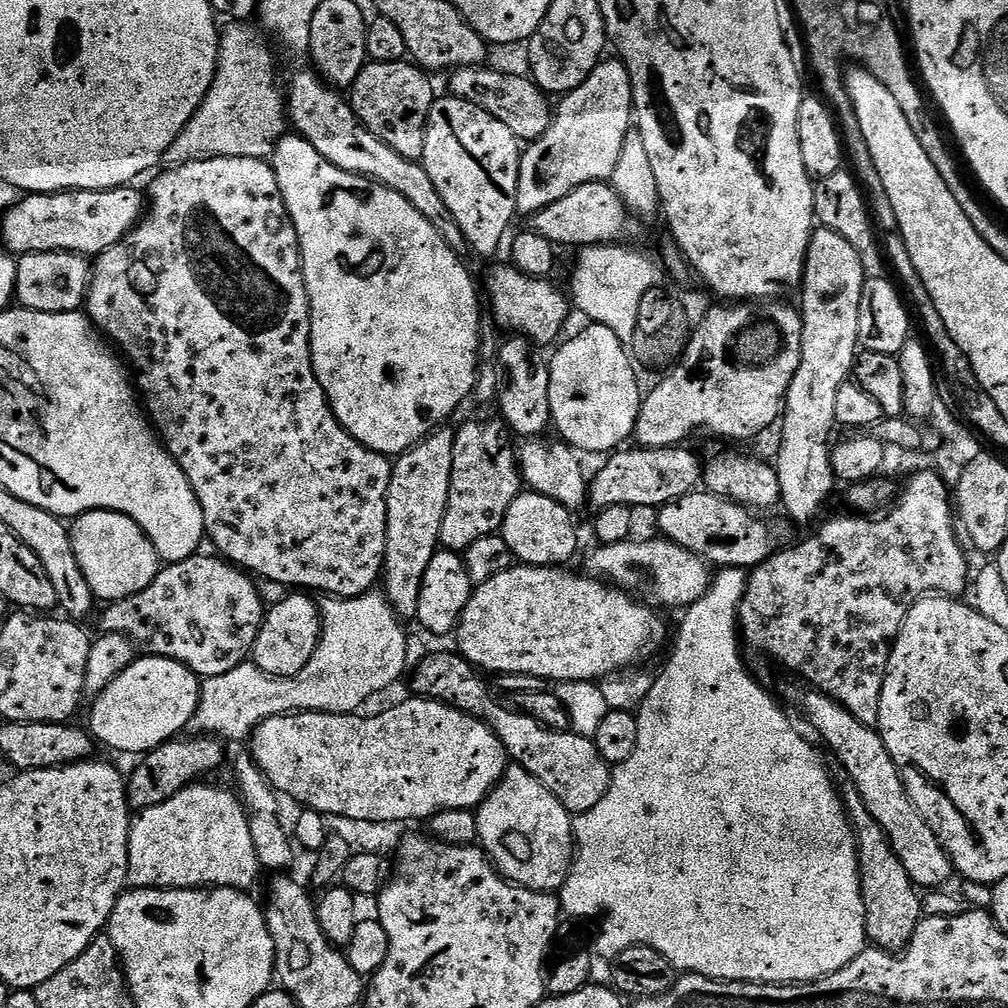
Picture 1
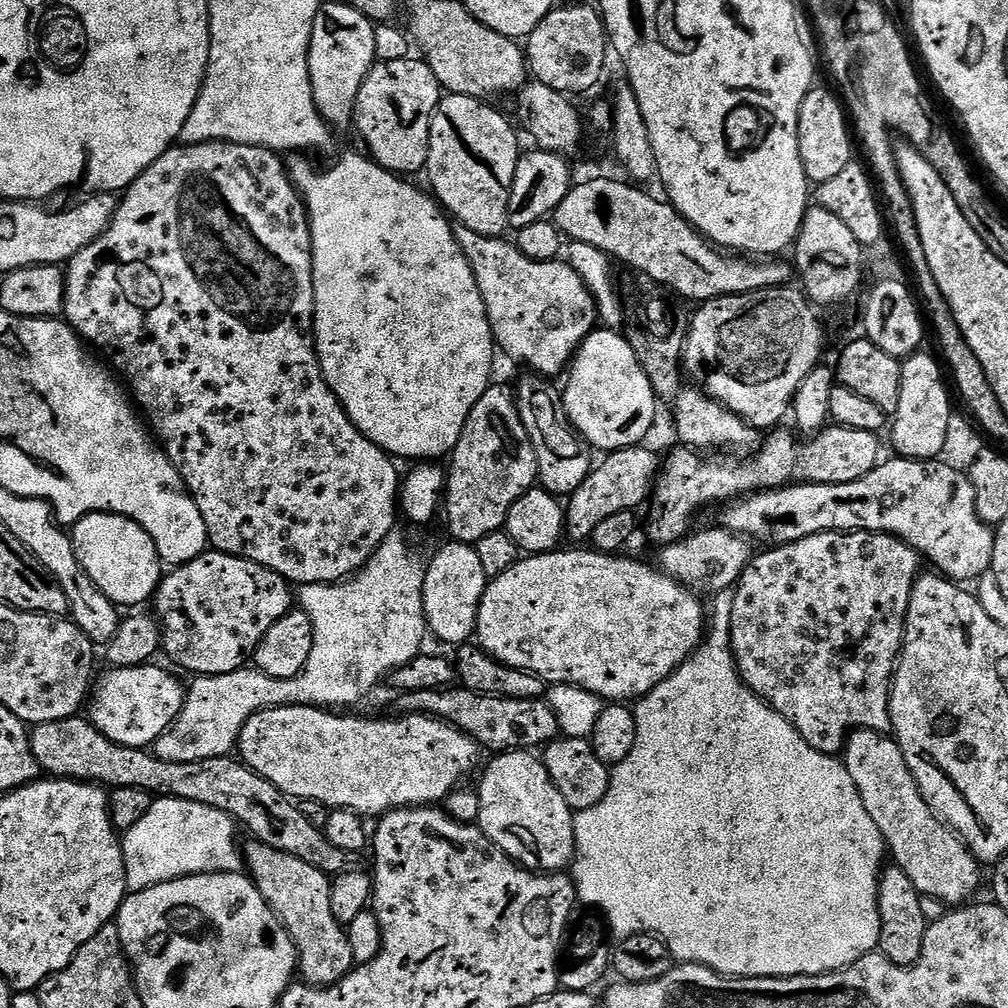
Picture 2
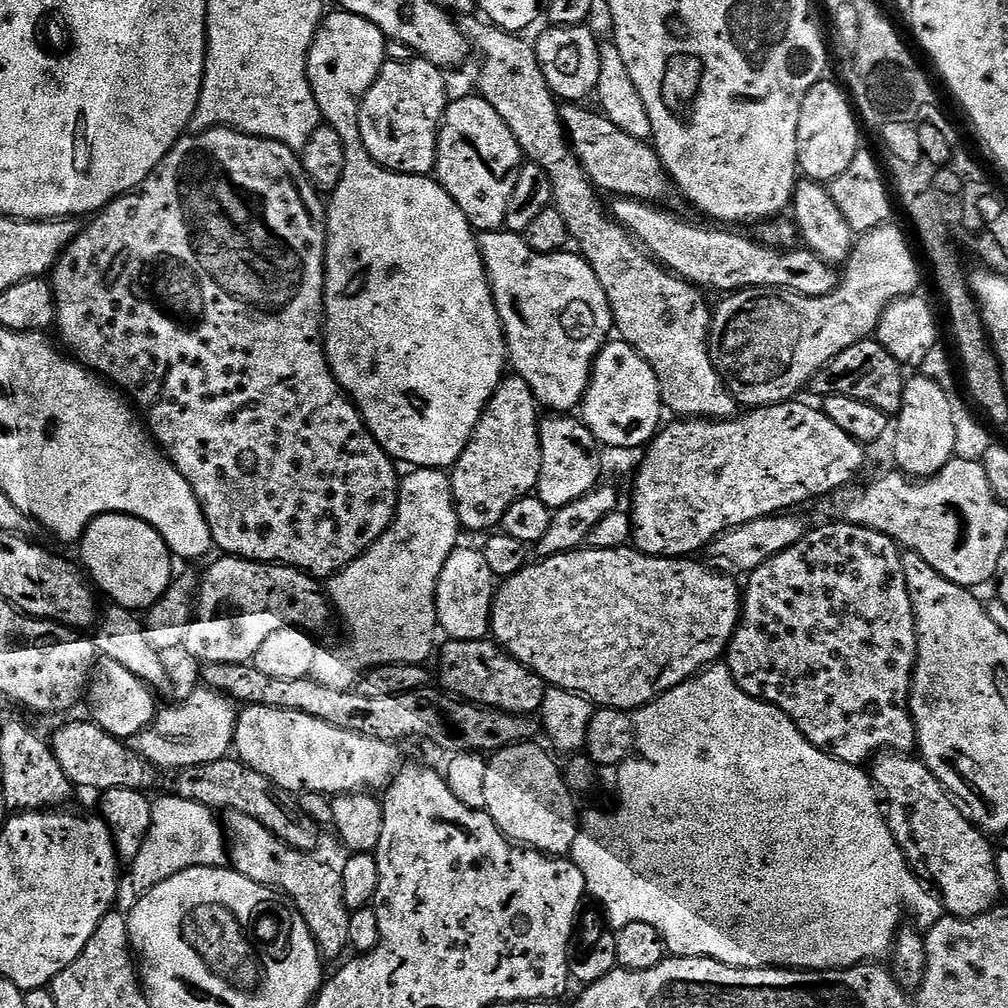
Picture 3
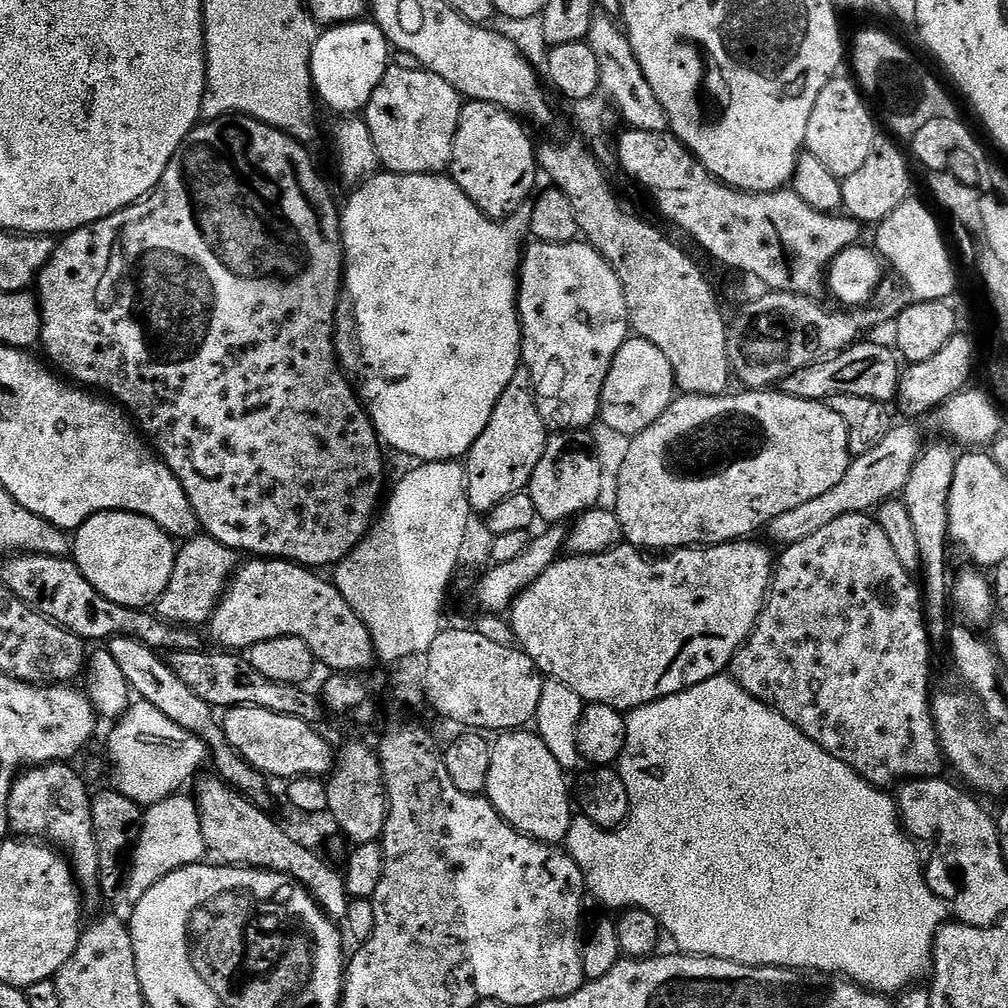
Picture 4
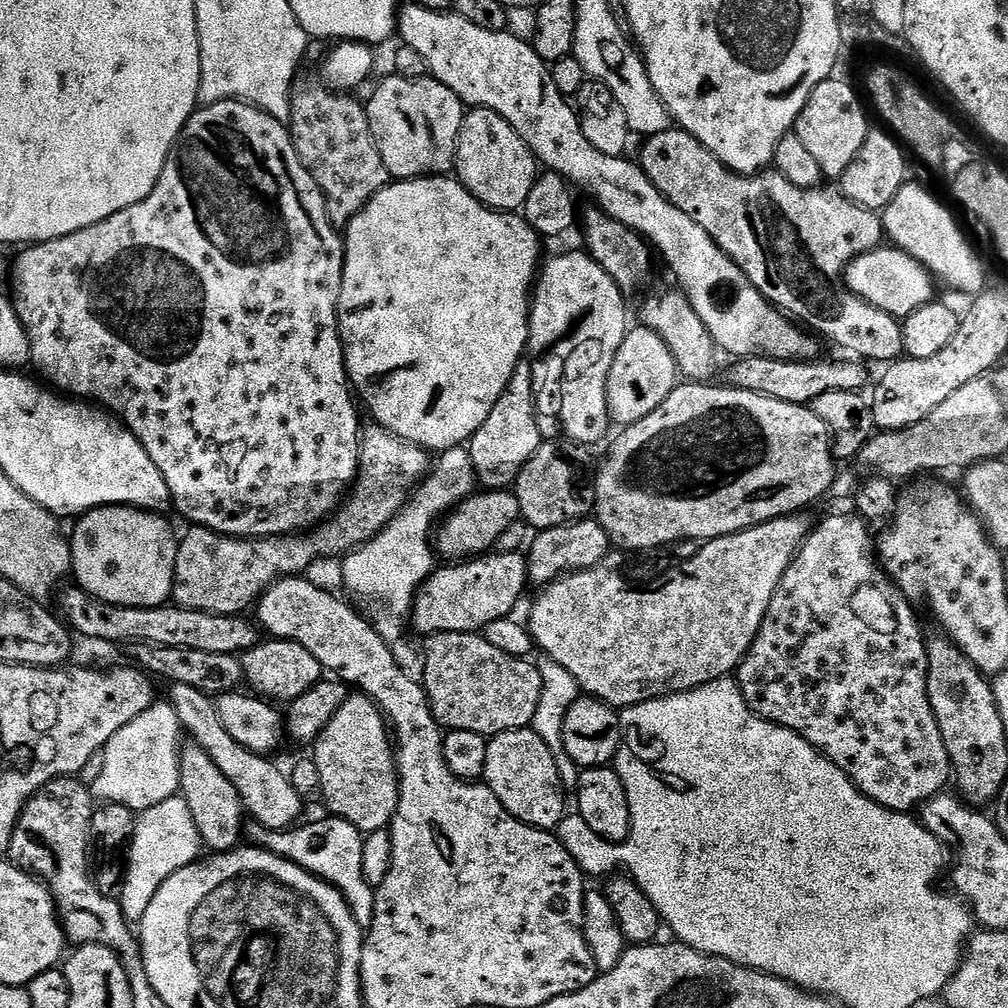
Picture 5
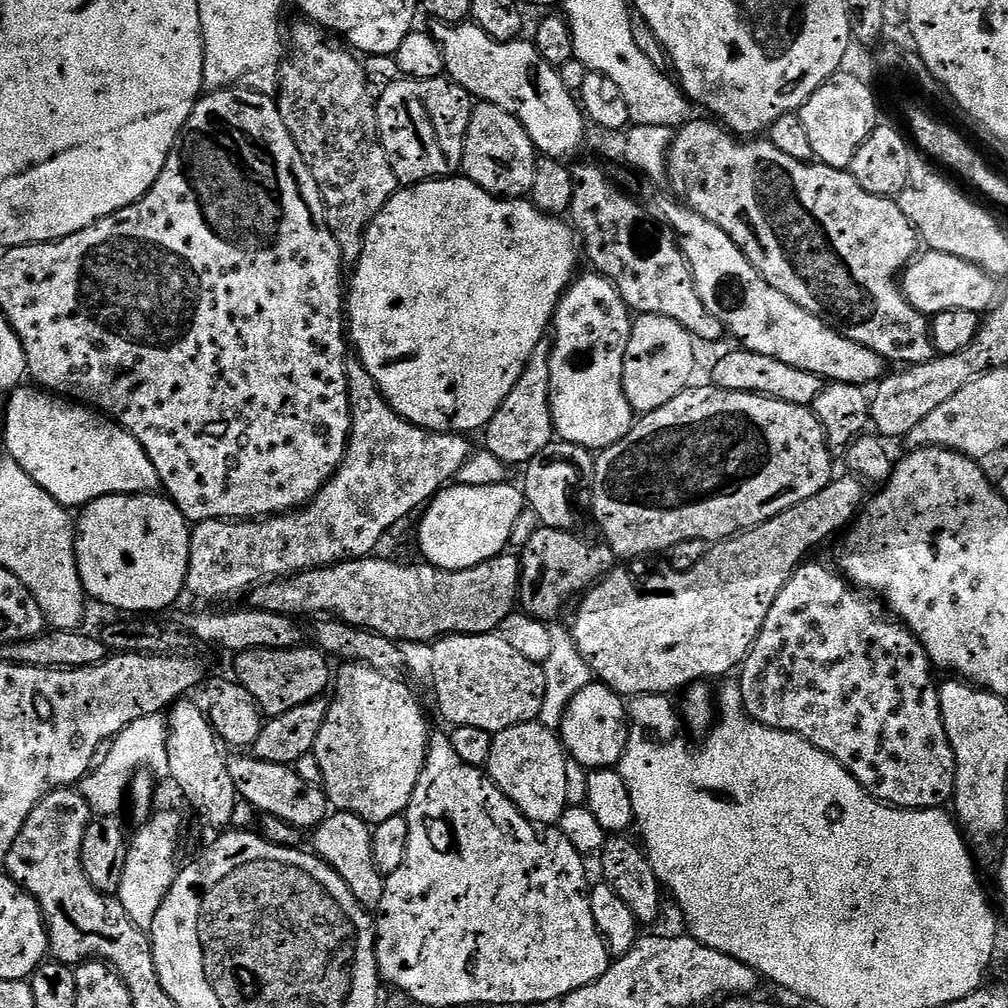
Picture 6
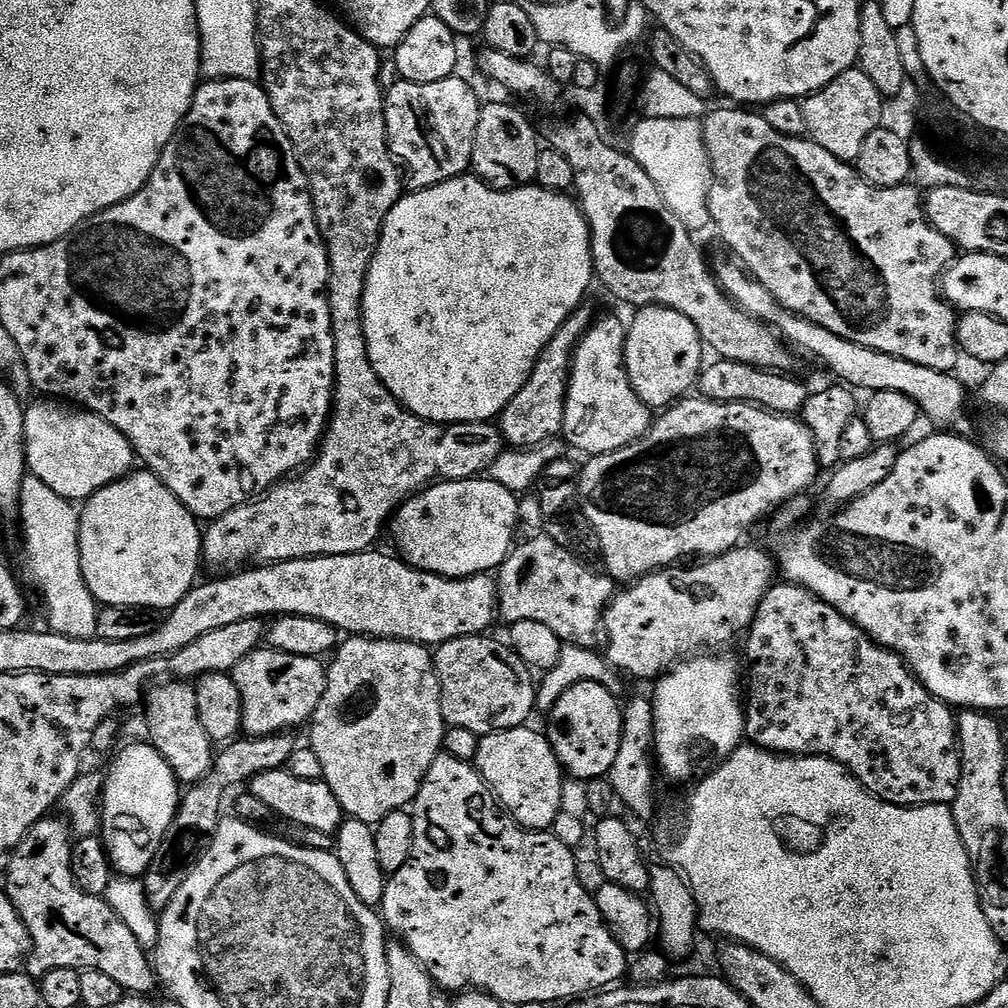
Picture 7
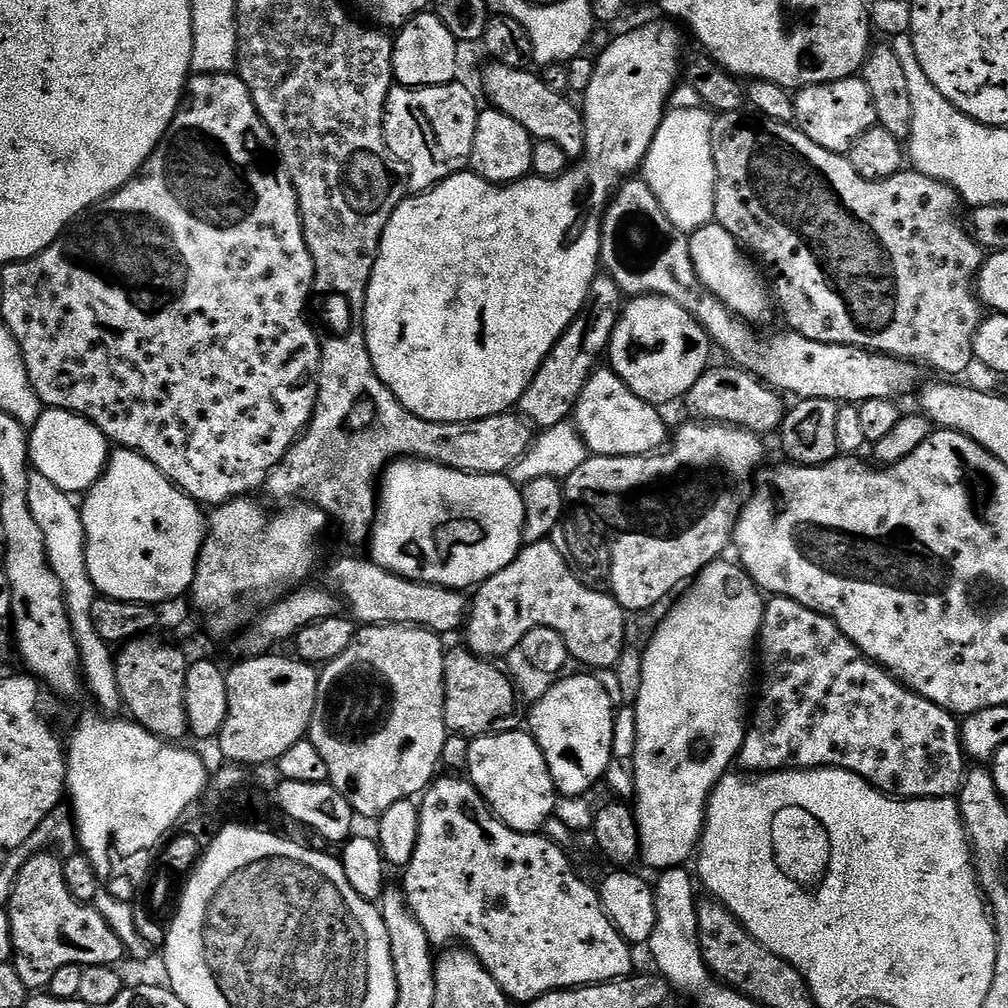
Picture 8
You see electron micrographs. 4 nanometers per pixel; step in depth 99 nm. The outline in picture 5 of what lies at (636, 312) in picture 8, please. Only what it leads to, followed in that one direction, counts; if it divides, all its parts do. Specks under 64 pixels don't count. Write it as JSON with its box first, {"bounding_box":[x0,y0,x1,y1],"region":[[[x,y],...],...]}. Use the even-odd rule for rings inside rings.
{"bounding_box":[608,326,678,426],"region":[[[643,326],[633,327],[626,334],[611,367],[608,379],[608,410],[617,425],[627,426],[646,418],[675,390],[678,367],[670,346],[654,330]]]}

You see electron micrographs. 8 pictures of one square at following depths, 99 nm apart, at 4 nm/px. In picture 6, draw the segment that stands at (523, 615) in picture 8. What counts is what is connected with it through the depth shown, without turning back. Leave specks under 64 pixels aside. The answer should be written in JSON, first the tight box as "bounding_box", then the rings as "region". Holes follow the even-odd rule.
{"bounding_box":[518,526,618,622],"region":[[[541,526],[534,534],[534,538],[530,538],[530,542],[526,542],[526,546],[519,553],[518,604],[528,615],[545,622],[559,621],[559,616],[563,614],[568,603],[571,605],[577,597],[587,592],[593,584],[599,584],[617,567],[618,557],[607,544],[597,542],[588,545],[575,534],[572,530],[564,531]]]}

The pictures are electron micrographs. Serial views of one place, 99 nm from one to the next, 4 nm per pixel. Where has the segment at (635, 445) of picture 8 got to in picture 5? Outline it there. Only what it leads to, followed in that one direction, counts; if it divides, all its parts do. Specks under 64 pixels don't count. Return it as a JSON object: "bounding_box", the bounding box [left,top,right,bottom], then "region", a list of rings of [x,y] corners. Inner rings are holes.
{"bounding_box":[528,251,630,446],"region":[[[587,251],[581,252],[564,252],[561,256],[556,256],[552,261],[545,263],[539,269],[538,279],[534,285],[534,295],[532,297],[532,306],[530,309],[530,317],[528,320],[528,352],[536,355],[536,364],[531,365],[532,376],[538,385],[536,394],[536,415],[540,418],[540,427],[545,433],[556,434],[561,428],[563,435],[570,440],[576,440],[580,444],[596,446],[596,443],[603,438],[608,432],[608,427],[613,427],[614,421],[612,414],[608,410],[608,379],[611,376],[611,367],[614,366],[614,360],[618,354],[618,350],[622,346],[622,342],[626,338],[626,334],[630,330],[628,324],[628,308],[624,305],[626,300],[625,293],[621,292],[620,287],[616,285],[610,278],[608,271],[599,264],[596,259]]]}

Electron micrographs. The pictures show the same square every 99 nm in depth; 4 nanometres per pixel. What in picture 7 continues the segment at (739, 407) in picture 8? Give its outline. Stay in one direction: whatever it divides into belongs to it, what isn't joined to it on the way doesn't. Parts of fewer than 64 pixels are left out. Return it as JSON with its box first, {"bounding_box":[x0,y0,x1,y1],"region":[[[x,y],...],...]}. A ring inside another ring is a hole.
{"bounding_box":[698,358,810,416],"region":[[[716,358],[713,361],[713,364],[709,363],[698,377],[698,392],[700,388],[699,395],[703,399],[723,404],[754,404],[758,408],[766,408],[769,412],[776,412],[780,416],[796,416],[803,413],[810,388],[807,388],[802,381],[795,380],[795,375],[767,372],[764,368],[746,366],[742,362],[733,360]]]}

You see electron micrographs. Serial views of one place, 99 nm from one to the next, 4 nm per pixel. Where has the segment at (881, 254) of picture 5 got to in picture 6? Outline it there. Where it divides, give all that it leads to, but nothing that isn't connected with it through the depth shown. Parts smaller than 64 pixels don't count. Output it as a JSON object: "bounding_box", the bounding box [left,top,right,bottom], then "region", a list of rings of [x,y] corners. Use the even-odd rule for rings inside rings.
{"bounding_box":[902,251,997,316],"region":[[[925,251],[919,255],[902,273],[902,291],[904,297],[922,315],[937,316],[946,310],[970,310],[981,314],[987,313],[997,303],[997,277],[989,274],[985,268],[954,258],[954,254]]]}

